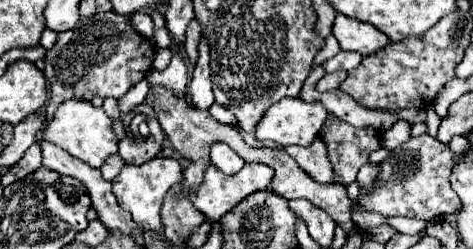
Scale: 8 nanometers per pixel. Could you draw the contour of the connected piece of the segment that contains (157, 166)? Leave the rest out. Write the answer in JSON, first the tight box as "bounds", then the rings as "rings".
{"bounds":[113,157,183,233],"rings":[[[155,157],[139,167],[133,165],[125,165],[121,169],[121,173],[113,179],[113,193],[117,195],[117,201],[121,205],[121,209],[125,209],[127,213],[131,213],[133,221],[141,225],[141,229],[147,233],[161,233],[163,231],[163,223],[161,223],[161,205],[163,205],[163,197],[167,195],[167,191],[183,181],[183,169],[179,165],[177,159],[171,157]]]}

